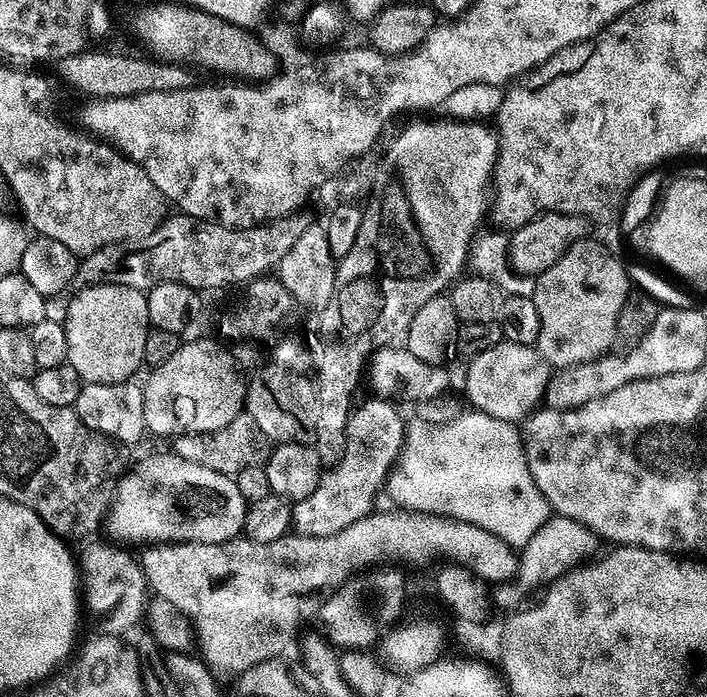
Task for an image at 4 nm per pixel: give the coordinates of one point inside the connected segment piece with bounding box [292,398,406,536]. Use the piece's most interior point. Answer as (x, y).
(375, 436)

